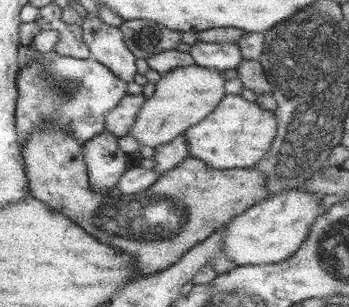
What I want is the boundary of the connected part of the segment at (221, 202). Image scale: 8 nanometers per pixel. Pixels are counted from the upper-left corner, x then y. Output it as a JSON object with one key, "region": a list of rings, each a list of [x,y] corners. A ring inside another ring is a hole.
{"region":[[[47,125],[29,134],[21,147],[29,195],[46,203],[53,211],[66,215],[99,243],[129,253],[136,263],[134,277],[149,276],[175,265],[187,250],[205,241],[212,233],[222,231],[234,217],[271,196],[266,188],[265,174],[255,167],[216,170],[199,158],[187,157],[173,169],[160,174],[160,178],[145,191],[117,197],[116,200],[123,202],[122,213],[120,211],[119,215],[113,217],[107,211],[107,201],[113,201],[112,197],[96,193],[90,188],[82,144],[73,134],[67,131],[63,133],[63,129],[51,129]]]}

